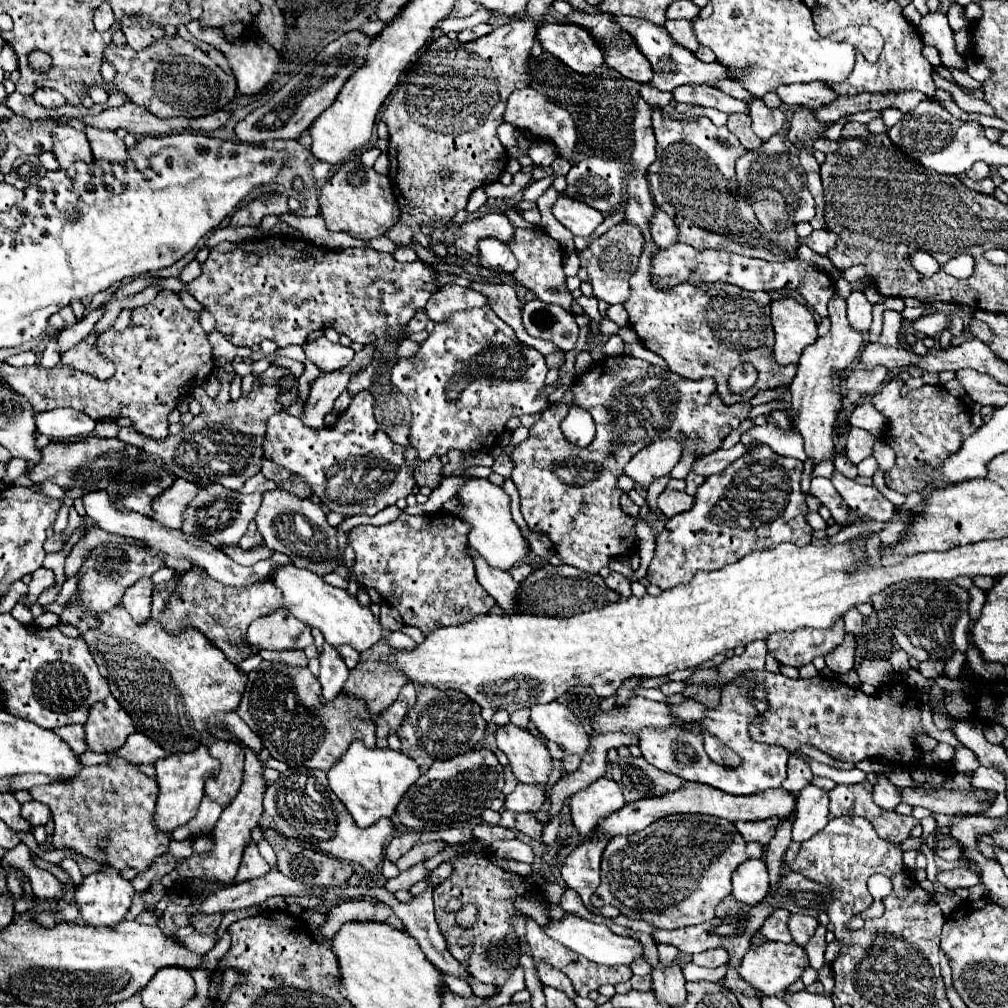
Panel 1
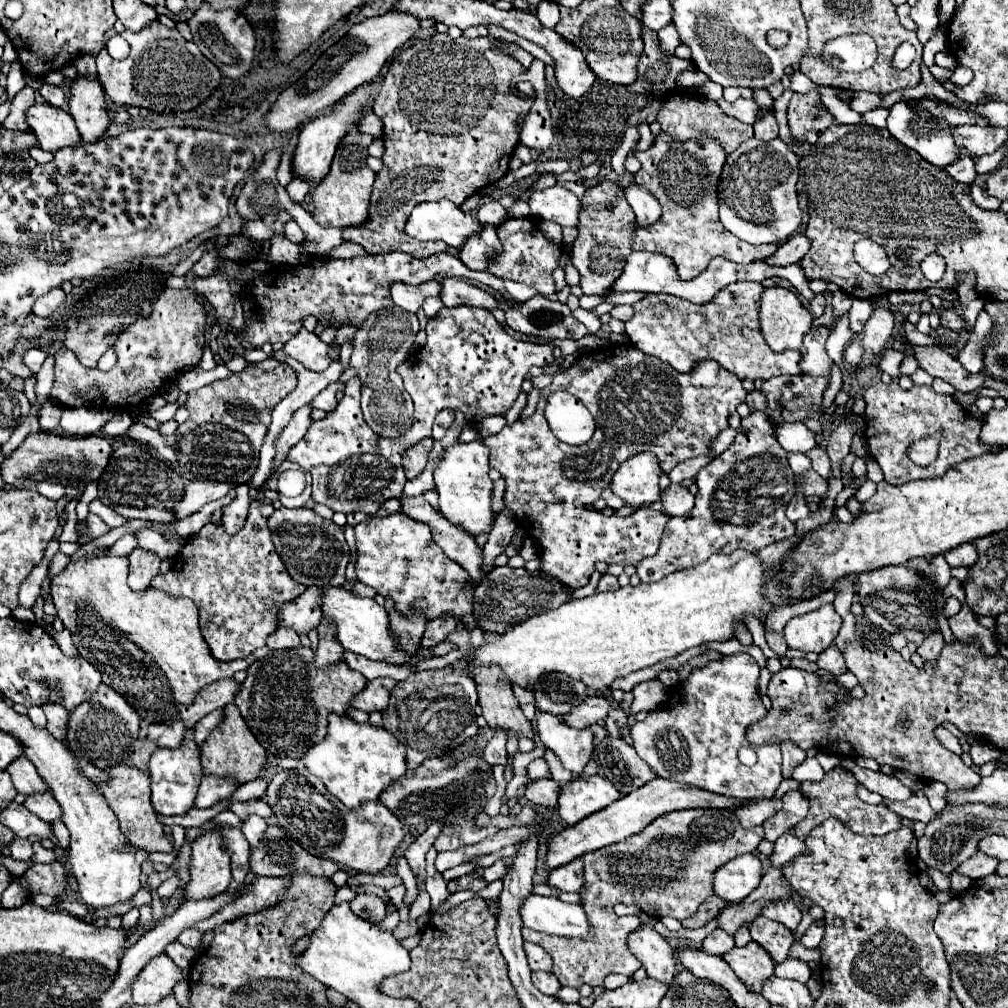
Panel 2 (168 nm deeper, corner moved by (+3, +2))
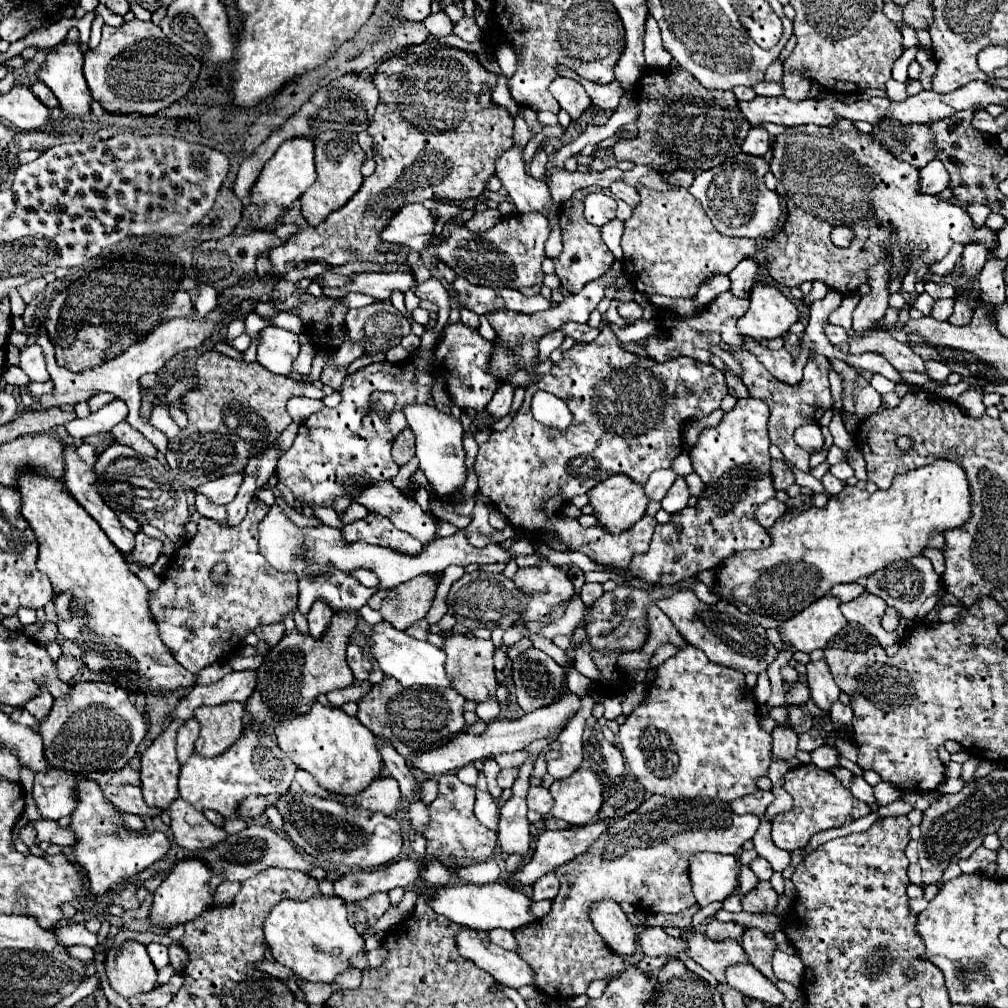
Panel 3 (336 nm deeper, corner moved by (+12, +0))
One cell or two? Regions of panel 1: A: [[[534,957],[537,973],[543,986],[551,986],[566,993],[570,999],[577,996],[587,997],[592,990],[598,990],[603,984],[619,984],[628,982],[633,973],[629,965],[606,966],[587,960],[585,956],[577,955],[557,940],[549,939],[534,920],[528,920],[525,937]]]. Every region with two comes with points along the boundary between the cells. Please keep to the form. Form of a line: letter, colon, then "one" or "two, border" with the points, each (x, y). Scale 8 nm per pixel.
A: two, border (536, 964), (538, 962), (548, 962), (553, 967), (559, 969), (568, 978), (577, 994)

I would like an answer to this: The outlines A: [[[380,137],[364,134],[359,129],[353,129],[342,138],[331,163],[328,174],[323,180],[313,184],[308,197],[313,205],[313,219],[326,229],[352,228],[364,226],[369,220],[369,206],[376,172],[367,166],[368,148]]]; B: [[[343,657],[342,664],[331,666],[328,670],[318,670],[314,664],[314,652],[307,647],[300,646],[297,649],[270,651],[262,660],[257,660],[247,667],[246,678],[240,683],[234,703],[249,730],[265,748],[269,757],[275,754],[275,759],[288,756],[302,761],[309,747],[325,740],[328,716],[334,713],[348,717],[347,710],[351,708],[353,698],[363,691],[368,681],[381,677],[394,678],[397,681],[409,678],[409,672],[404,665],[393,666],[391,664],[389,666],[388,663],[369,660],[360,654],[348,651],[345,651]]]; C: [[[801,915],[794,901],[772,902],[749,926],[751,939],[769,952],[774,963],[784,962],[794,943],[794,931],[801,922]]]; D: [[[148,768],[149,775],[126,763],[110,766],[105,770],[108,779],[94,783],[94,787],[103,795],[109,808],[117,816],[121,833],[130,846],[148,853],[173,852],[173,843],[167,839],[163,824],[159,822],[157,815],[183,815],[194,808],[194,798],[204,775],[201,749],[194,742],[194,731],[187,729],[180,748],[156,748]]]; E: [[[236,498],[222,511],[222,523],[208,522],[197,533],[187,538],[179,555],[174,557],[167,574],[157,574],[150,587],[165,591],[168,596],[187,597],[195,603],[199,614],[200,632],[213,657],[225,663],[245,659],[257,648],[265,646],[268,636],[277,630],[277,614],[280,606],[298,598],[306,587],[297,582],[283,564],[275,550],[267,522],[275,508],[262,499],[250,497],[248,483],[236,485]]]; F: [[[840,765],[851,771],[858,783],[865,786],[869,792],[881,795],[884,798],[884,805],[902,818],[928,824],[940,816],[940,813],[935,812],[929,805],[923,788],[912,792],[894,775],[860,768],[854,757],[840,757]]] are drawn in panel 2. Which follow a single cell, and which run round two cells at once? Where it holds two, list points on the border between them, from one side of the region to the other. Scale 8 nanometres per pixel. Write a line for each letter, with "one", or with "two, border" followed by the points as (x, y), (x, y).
A: one
B: two, border (344, 660), (351, 669), (357, 671), (368, 680)
C: two, border (762, 916), (765, 915), (779, 921), (793, 931)
D: two, border (149, 774), (150, 803), (153, 810), (158, 814)
E: two, border (252, 498), (249, 502), (244, 523), (238, 532), (229, 534), (223, 529), (221, 524)
F: two, border (913, 792), (905, 801), (884, 799)

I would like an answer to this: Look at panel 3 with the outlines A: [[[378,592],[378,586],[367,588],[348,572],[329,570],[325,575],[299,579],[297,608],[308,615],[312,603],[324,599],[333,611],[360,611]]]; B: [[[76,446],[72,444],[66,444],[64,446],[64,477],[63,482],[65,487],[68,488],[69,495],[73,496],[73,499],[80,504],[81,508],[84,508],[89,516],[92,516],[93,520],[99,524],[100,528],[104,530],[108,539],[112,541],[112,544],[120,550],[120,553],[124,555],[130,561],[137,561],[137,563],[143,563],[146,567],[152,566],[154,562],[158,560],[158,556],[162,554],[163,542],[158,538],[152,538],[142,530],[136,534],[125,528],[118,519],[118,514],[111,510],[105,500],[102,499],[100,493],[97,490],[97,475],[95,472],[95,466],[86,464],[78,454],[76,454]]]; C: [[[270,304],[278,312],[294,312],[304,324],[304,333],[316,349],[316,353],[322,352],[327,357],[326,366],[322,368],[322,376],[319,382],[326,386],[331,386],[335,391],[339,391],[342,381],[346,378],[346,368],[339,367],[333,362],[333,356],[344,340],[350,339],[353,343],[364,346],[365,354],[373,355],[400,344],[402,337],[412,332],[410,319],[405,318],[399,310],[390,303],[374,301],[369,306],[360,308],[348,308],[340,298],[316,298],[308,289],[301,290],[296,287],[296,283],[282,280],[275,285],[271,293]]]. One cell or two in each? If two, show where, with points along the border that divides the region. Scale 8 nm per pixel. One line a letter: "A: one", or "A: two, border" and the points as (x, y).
A: one
B: two, border (135, 534), (132, 550), (128, 557)
C: two, border (348, 309), (344, 316), (347, 338)

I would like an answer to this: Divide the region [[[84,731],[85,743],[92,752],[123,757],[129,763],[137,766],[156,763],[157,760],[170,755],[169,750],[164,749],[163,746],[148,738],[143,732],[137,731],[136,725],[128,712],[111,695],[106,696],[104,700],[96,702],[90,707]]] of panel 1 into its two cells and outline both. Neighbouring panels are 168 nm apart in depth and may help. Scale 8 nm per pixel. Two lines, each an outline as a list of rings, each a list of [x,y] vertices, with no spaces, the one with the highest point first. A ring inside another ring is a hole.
[[[108,695],[90,707],[84,731],[85,743],[92,752],[116,756],[128,736],[137,729],[120,702]]]
[[[140,731],[128,736],[124,747],[116,753],[117,757],[123,757],[129,763],[137,766],[156,763],[157,760],[166,758],[169,755],[169,750],[164,749],[163,746],[160,746]]]

